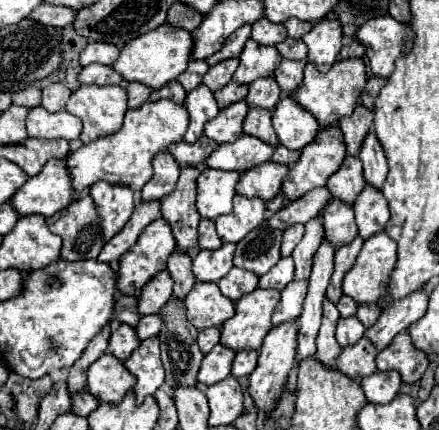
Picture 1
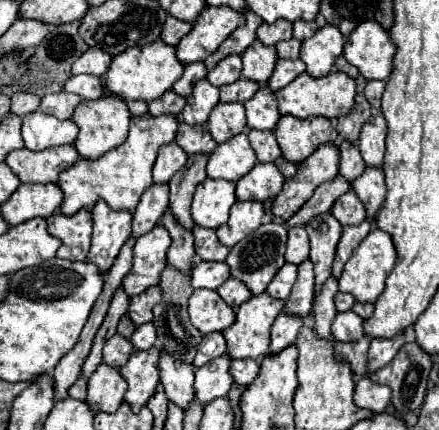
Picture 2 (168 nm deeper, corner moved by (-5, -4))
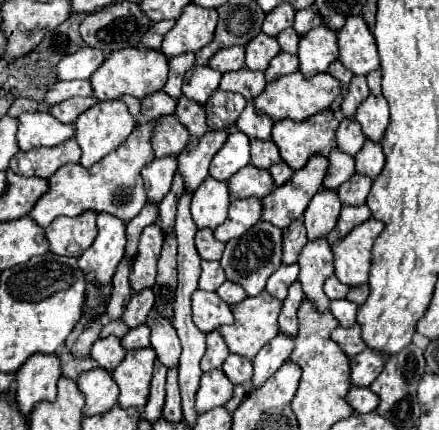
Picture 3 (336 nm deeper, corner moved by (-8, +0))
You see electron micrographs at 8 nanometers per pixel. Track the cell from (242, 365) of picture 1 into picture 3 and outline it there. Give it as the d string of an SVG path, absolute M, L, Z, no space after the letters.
M230 354L222 364L224 374L232 384L248 384L252 380L252 362L244 360L242 356Z

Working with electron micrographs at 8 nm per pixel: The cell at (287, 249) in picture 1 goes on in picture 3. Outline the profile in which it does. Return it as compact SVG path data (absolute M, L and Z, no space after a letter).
M296 220L288 228L284 228L282 232L284 232L284 256L282 256L282 262L284 264L294 264L298 260L302 248L304 248L304 244L308 242L304 222Z

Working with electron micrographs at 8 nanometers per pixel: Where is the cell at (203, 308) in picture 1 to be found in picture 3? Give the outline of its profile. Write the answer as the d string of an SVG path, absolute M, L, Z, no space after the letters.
M196 290L192 294L192 320L202 332L218 330L224 324L232 324L232 308L216 294L206 290Z

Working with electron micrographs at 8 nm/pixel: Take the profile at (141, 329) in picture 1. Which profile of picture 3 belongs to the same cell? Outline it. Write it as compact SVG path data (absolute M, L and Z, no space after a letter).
M146 324L136 326L120 342L122 342L122 346L126 350L130 350L130 348L146 348L146 346L150 346L150 328Z

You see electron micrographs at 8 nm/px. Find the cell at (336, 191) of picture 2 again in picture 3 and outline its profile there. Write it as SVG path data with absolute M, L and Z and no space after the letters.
M334 148L328 156L328 160L330 160L330 168L328 168L328 174L324 178L322 188L338 190L340 184L344 184L346 180L350 180L354 176L354 158L340 152L338 148Z

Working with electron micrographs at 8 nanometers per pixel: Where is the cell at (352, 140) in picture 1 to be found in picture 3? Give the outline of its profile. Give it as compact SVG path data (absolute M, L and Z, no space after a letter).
M354 76L352 82L350 82L350 88L348 88L348 94L346 94L344 102L342 102L342 108L340 108L342 116L344 116L344 118L354 118L358 106L360 106L368 96L370 96L370 90L368 90L368 86L366 86L366 78L364 78L364 76Z

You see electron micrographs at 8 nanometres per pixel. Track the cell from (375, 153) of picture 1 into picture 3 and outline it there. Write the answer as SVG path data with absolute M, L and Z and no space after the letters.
M368 96L358 112L356 112L356 120L360 122L362 126L362 132L368 140L380 144L382 142L382 136L388 128L388 122L390 122L390 112L388 112L388 102L384 96Z

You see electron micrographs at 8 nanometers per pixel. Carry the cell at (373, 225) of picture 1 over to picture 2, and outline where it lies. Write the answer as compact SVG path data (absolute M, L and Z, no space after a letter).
M367 166L359 178L351 182L351 188L357 192L357 196L363 200L367 208L367 220L373 222L373 216L377 208L385 200L385 184L383 184L383 170Z

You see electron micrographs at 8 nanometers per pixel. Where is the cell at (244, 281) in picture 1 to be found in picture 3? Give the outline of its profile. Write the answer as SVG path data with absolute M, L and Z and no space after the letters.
M226 280L216 292L218 292L220 298L222 298L224 302L228 302L230 306L234 306L234 304L238 304L238 302L242 302L242 300L246 298L244 288L240 288L238 284L234 284L234 282L230 282L230 280Z

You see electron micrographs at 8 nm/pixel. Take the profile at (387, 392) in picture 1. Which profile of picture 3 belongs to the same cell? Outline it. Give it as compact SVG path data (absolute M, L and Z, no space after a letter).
M350 388L348 392L348 402L350 406L358 412L358 414L368 414L376 410L378 404L378 396L370 390L370 388Z

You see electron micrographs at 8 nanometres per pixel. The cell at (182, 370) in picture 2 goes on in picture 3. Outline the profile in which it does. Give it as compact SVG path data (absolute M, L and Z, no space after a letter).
M150 312L146 324L152 330L152 348L158 354L158 360L166 368L176 368L180 362L180 340L176 336L176 330L172 328L170 320L160 318L158 312Z

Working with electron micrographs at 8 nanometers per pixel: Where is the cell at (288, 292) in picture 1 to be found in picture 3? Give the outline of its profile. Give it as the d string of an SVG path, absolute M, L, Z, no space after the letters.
M280 332L276 338L272 338L252 360L254 364L254 376L252 376L252 384L254 388L258 388L260 384L264 384L292 354L296 336L284 336L284 332Z

